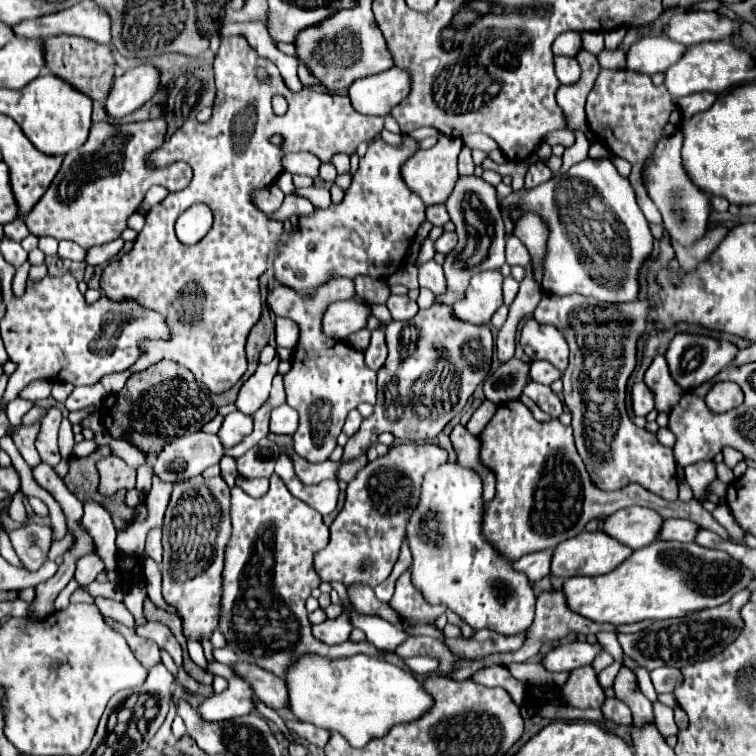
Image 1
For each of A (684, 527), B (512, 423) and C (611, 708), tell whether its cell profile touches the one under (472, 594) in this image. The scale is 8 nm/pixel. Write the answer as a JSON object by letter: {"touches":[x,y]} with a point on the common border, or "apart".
{"A":"apart","B":{"touches":[490,541]},"C":"apart"}

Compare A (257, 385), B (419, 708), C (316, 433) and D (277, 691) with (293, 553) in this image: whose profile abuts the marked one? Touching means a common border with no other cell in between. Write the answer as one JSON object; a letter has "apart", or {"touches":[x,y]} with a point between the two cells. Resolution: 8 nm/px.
{"A":"apart","B":{"touches":[331,658]},"C":"apart","D":{"touches":[262,668]}}

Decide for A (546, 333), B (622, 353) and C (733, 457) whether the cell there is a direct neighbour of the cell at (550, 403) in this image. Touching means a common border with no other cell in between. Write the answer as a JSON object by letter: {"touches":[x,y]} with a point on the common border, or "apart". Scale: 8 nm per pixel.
{"A":"apart","B":{"touches":[562,401]},"C":"apart"}

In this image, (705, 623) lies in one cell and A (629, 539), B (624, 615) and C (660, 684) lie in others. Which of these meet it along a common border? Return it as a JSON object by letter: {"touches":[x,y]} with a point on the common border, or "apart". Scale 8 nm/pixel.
{"A":"apart","B":{"touches":[698,610]},"C":{"touches":[668,666]}}

